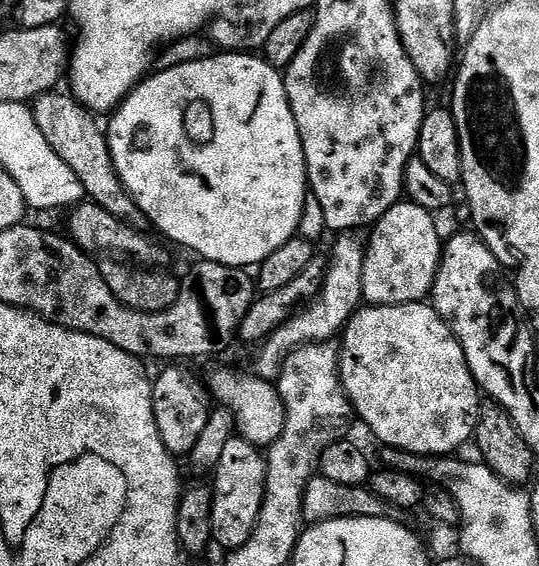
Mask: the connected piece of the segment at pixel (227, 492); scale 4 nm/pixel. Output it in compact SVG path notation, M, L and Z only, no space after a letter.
M242 438L229 439L222 450L222 458L214 471L216 492L212 498L212 538L227 550L241 548L252 536L264 501L264 484L268 466L261 449L252 447Z

